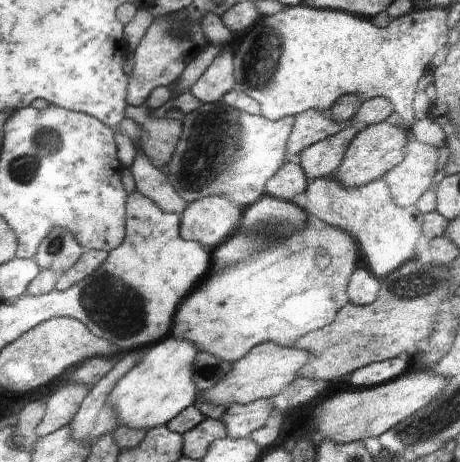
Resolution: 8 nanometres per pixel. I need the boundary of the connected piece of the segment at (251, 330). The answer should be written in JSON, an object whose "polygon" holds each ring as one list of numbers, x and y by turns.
{"polygon":[[333,225,321,230,303,228,295,236,271,240,271,244,247,256,239,266,227,270,223,276,213,276,197,292,191,292,191,300,179,308,179,320,175,320,175,338,191,340,205,352,227,362,236,362,258,344,275,342,282,347,293,347,301,336,311,330,321,330,331,324,341,308,347,304,347,280,359,262,357,237,351,231]]}

